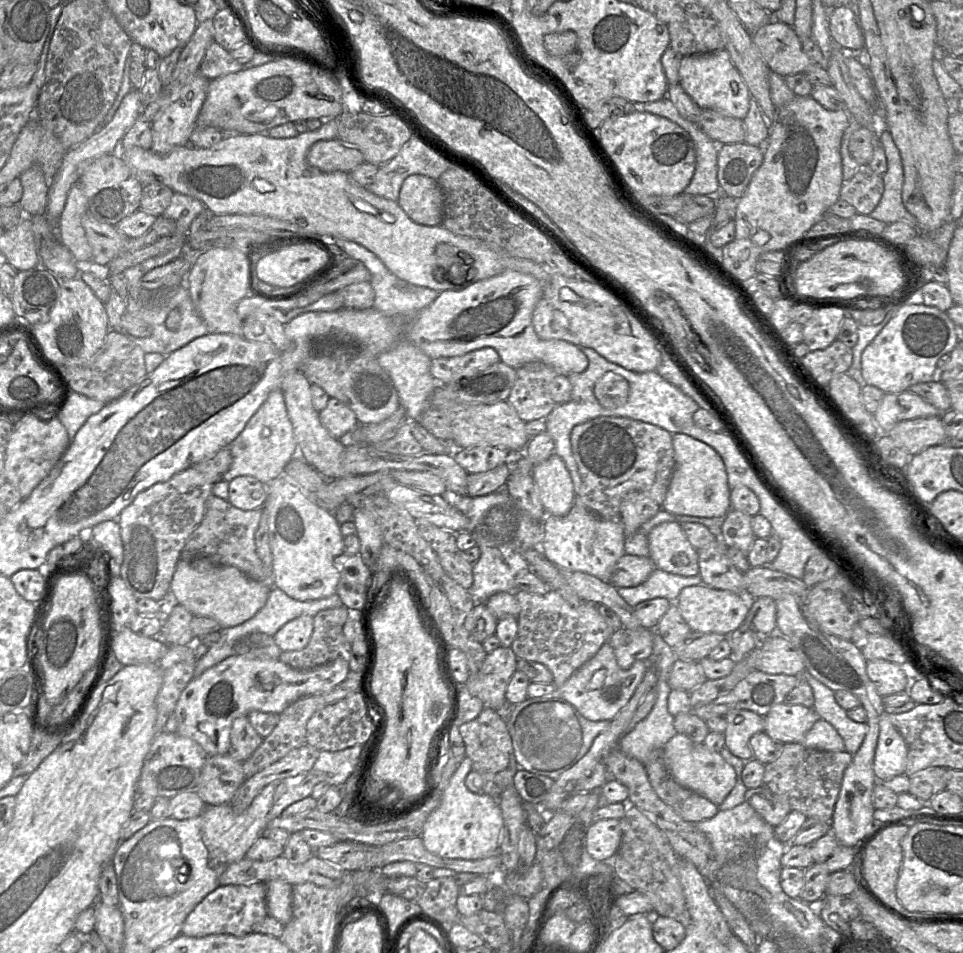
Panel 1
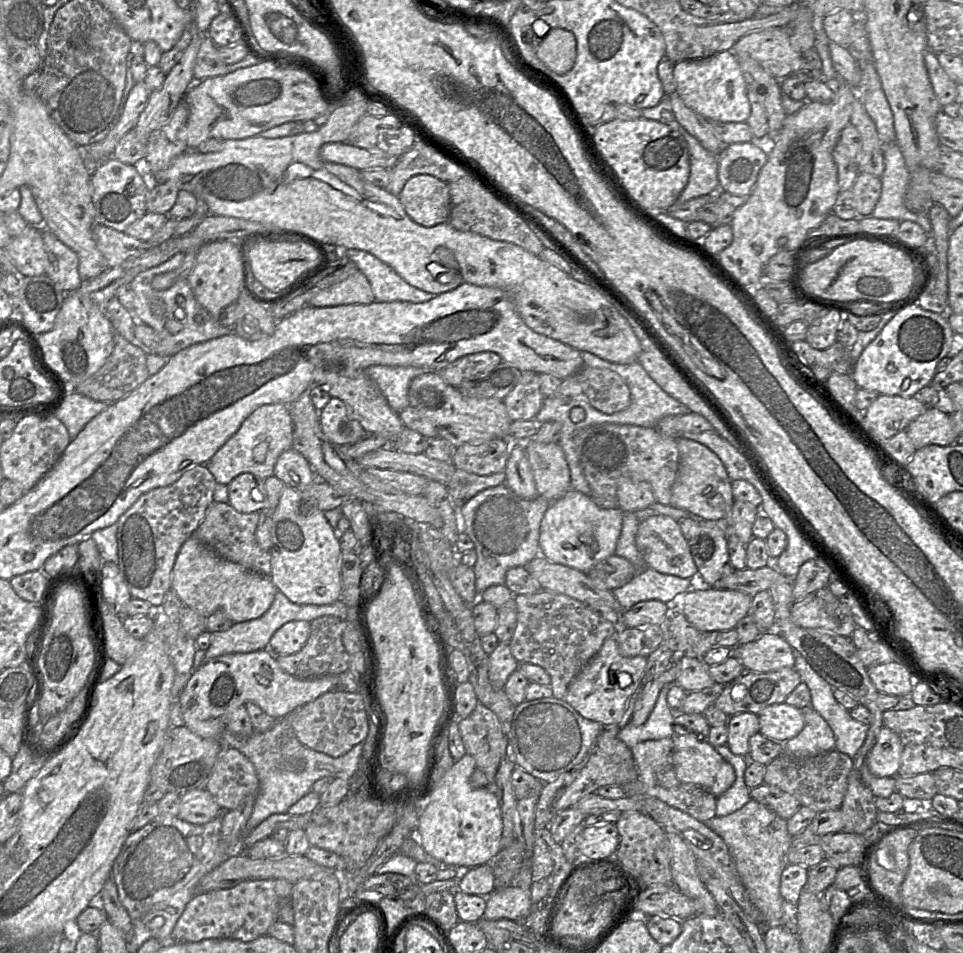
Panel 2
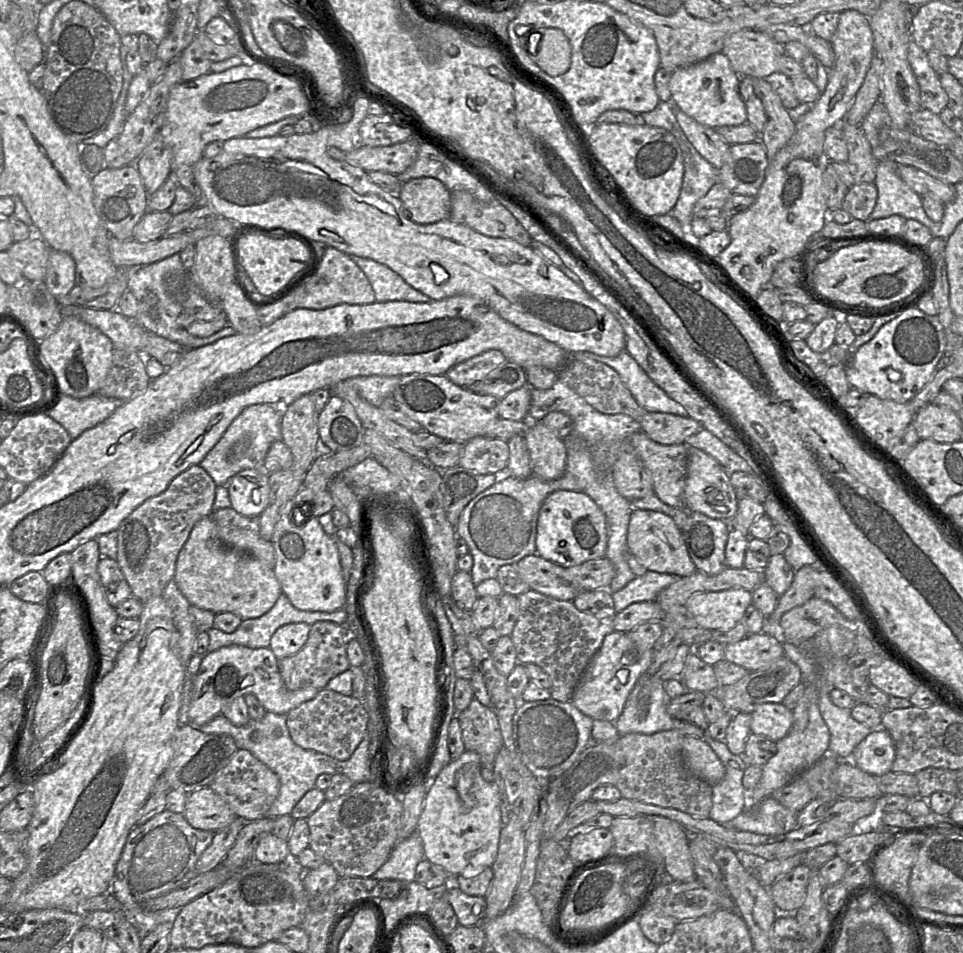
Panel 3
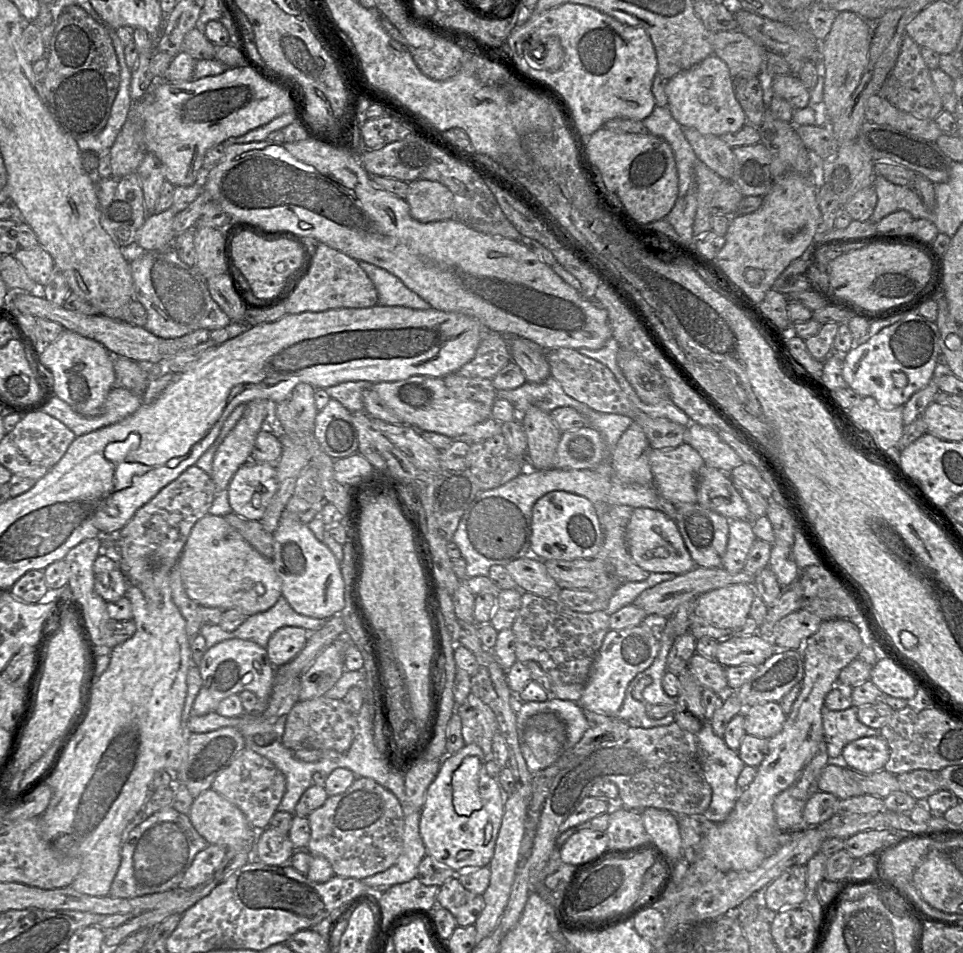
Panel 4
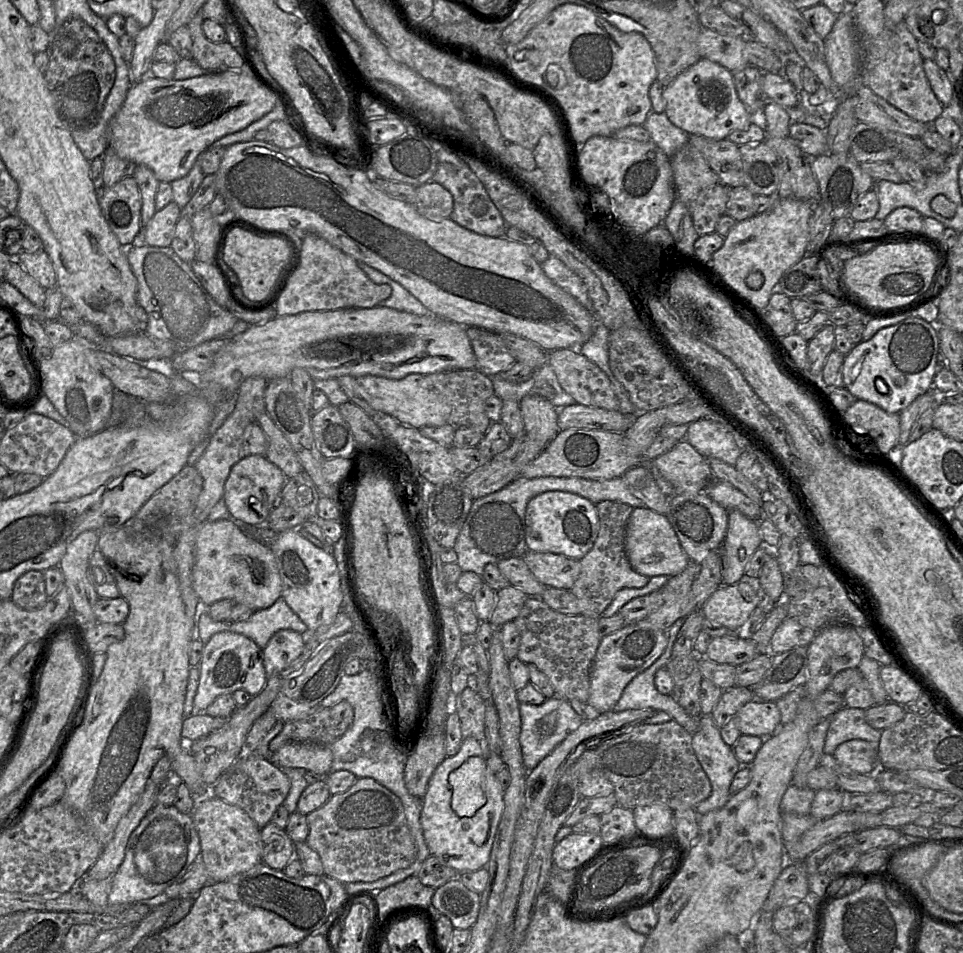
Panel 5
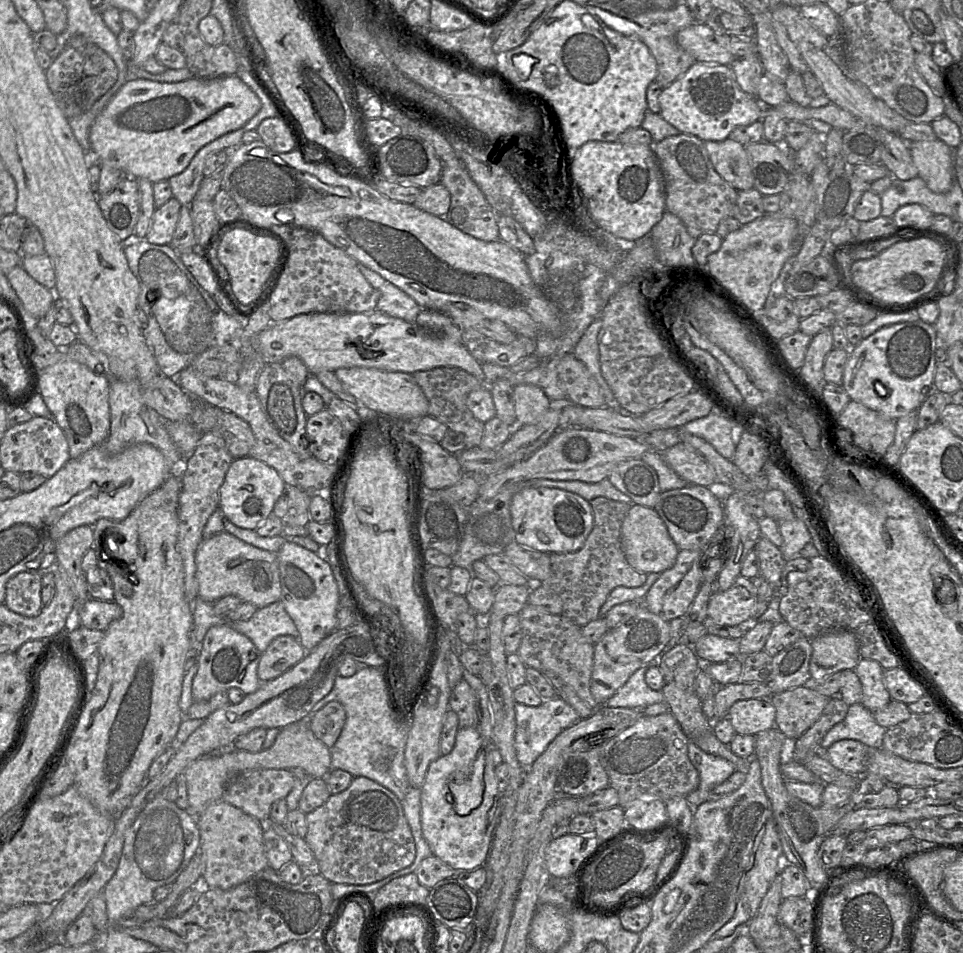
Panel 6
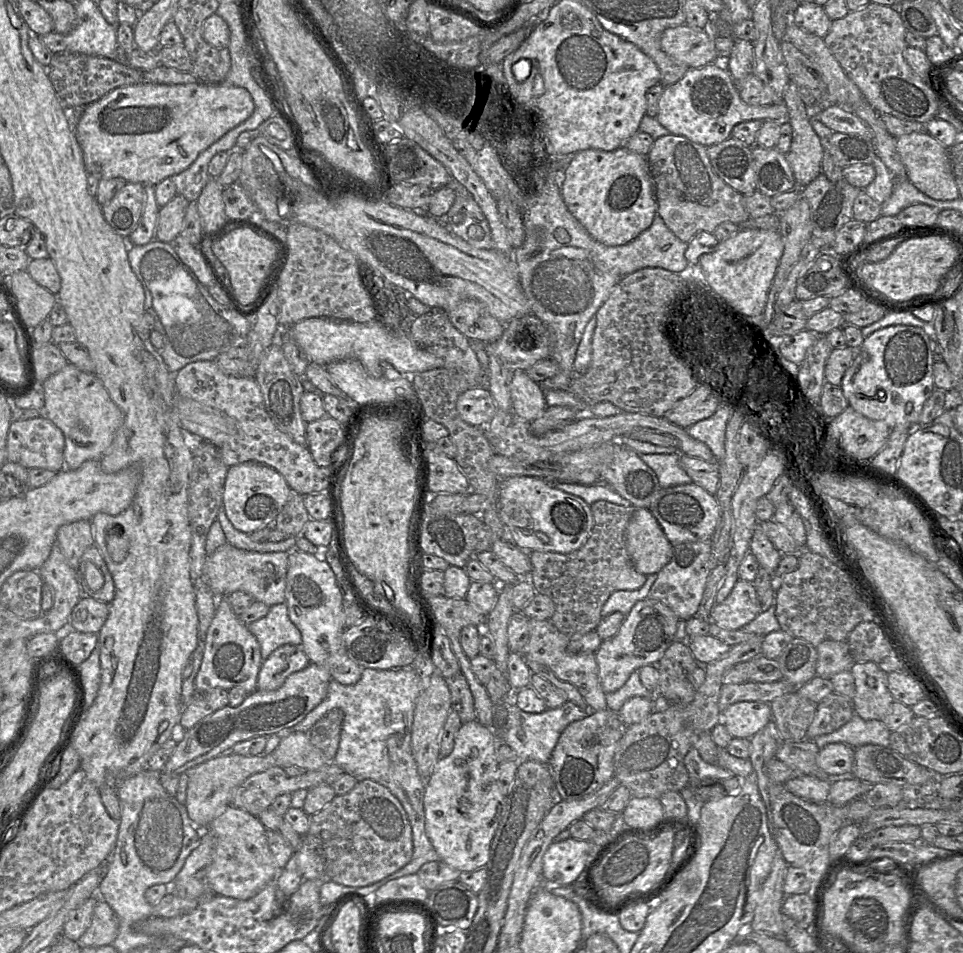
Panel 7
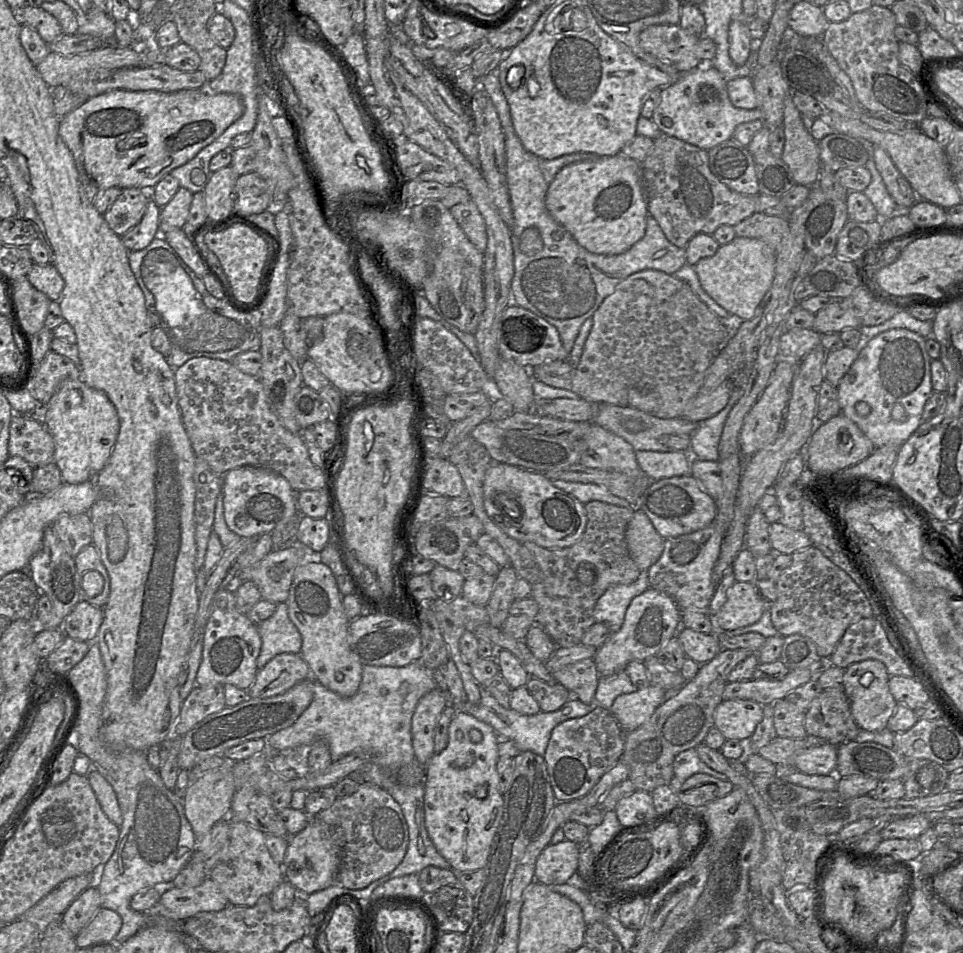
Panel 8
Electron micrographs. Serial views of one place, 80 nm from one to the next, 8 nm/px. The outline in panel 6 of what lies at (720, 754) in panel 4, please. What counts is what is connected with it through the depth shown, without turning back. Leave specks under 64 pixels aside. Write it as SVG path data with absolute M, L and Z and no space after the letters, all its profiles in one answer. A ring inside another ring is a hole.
M691 740L688 744L688 757L693 766L698 770L700 778L698 788L685 797L690 804L690 809L694 818L696 810L701 804L710 800L718 800L720 797L722 797L722 795L714 795L712 790L716 785L727 780L736 771L736 769L733 763L730 761L722 757L706 753L699 746L697 746L694 741Z

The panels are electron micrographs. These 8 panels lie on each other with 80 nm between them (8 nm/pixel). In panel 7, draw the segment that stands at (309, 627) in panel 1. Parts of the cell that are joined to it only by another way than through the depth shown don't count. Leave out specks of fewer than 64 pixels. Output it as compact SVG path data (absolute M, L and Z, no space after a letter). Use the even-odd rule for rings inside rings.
M285 644L278 647L261 665L257 690L277 690L292 673L303 670L309 663L302 646Z

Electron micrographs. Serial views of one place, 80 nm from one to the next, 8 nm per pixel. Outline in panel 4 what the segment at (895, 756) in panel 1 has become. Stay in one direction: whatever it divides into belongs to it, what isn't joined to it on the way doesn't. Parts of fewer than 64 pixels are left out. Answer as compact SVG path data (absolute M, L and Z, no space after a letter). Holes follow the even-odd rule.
M880 735L854 740L843 748L841 754L844 765L863 774L883 770L888 759L889 748Z

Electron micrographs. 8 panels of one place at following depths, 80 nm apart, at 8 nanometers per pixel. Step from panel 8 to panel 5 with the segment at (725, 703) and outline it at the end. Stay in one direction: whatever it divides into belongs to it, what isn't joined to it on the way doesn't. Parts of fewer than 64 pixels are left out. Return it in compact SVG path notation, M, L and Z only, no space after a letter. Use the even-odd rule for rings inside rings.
M752 700L737 714L737 725L742 735L767 738L781 726L781 714L775 701Z

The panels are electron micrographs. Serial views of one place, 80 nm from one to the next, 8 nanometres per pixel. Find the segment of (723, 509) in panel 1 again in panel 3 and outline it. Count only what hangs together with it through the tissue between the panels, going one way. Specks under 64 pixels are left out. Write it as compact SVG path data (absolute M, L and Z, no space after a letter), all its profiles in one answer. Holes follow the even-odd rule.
M697 448L689 450L684 502L690 511L725 521L732 520L738 509L737 492L731 484L730 476L715 458Z

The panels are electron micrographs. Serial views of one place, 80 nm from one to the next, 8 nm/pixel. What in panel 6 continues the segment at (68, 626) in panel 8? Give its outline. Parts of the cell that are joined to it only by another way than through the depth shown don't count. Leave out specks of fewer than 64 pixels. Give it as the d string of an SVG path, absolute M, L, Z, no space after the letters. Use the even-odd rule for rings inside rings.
M89 598L78 604L78 613L83 627L105 631L110 623L122 616L122 608L115 601Z

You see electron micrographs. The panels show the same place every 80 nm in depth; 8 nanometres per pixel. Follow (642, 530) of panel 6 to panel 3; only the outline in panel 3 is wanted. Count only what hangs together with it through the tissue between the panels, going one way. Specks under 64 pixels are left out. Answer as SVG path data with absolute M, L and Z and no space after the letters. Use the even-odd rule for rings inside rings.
M634 509L628 525L627 545L630 553L647 570L676 574L681 577L697 571L696 565L687 550L681 530L669 515L662 512Z

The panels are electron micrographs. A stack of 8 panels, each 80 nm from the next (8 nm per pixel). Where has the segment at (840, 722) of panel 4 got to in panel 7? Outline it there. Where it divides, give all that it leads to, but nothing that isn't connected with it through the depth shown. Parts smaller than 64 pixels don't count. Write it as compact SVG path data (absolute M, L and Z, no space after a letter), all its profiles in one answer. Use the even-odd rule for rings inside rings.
M854 712L842 727L829 734L815 737L813 742L820 749L830 743L844 743L853 748L867 744L889 747L890 734L882 720L865 720Z

